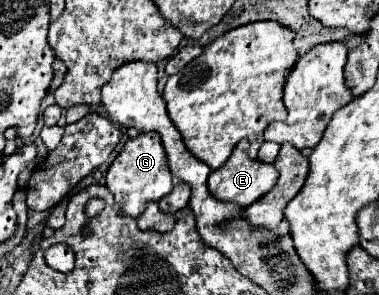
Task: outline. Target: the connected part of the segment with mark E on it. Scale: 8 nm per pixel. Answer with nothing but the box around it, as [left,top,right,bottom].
[208,141,278,207]

